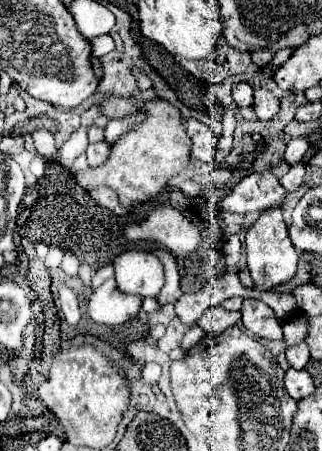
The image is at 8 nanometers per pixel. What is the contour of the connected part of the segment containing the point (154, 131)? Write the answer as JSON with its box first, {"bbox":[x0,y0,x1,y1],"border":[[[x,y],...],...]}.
{"bbox":[72,98,191,206],"border":[[[107,98],[99,100],[101,112],[107,118],[125,118],[135,112],[145,112],[147,118],[125,132],[113,146],[111,146],[111,156],[105,166],[99,168],[87,168],[86,170],[72,173],[78,184],[82,188],[97,188],[109,186],[117,192],[119,204],[121,206],[135,206],[149,202],[155,198],[165,186],[167,180],[173,178],[175,174],[183,172],[189,166],[189,156],[191,156],[191,142],[185,132],[183,116],[177,106],[165,102],[137,102],[131,98]]]}

